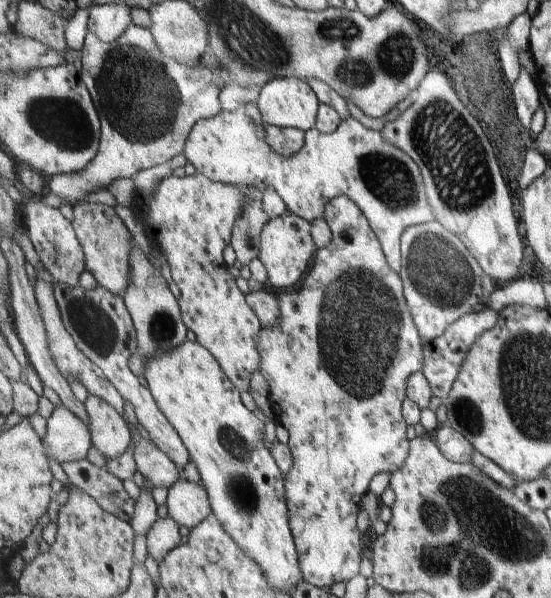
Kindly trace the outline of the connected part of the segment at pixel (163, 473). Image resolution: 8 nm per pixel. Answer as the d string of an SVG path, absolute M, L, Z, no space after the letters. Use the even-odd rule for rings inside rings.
M132 429L132 431L134 431L137 439L134 453L138 471L140 471L145 478L148 478L155 487L166 487L167 489L170 489L181 479L177 464L175 464L174 460L154 442L150 443L150 441L142 439L142 437L137 433L137 430L135 431Z

